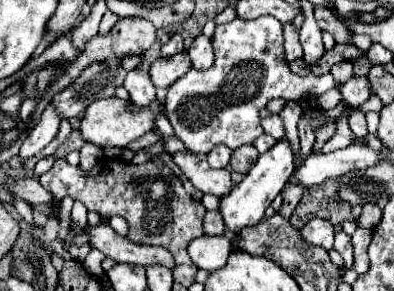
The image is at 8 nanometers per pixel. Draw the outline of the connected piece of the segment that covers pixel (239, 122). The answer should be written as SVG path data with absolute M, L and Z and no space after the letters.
M259 16L255 20L243 20L235 18L229 24L221 24L215 28L213 34L213 52L215 52L215 62L209 70L205 72L187 72L181 76L175 84L169 86L167 98L165 98L165 116L169 118L175 136L191 150L201 156L207 156L213 146L217 144L227 144L231 150L251 144L257 136L263 134L261 128L261 116L259 112L267 106L269 100L273 98L287 98L287 100L299 100L305 92L313 90L313 94L321 96L329 88L335 86L335 80L331 74L325 74L321 78L315 78L313 74L307 78L295 76L285 60L283 52L283 26L277 18L273 16Z

